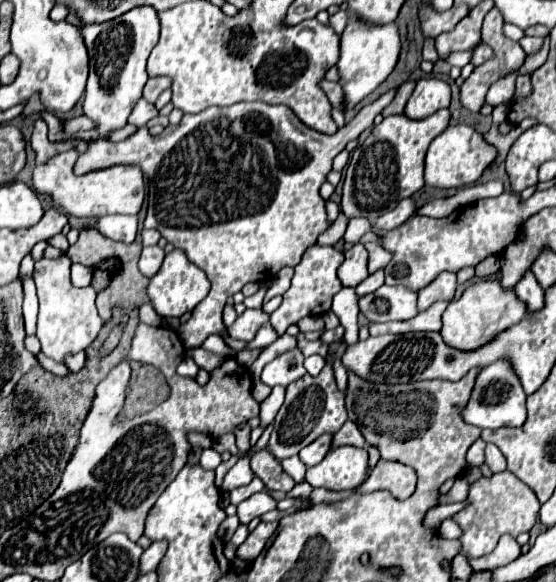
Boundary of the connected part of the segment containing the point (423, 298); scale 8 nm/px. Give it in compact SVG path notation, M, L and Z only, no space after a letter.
M451 272L439 274L439 278L435 278L435 282L431 282L431 286L425 286L423 290L417 292L419 310L427 310L437 300L451 300L455 294L455 286L457 286L455 274L451 274Z

